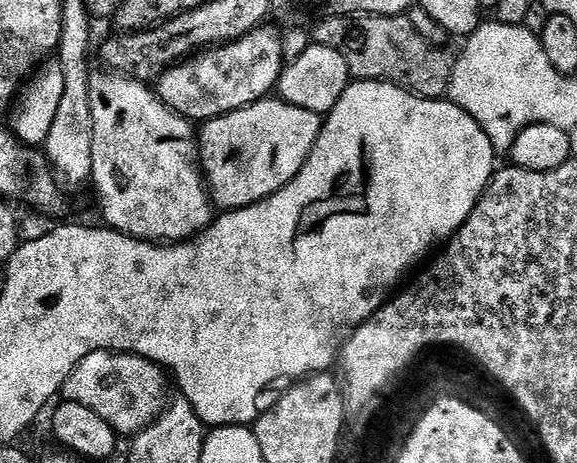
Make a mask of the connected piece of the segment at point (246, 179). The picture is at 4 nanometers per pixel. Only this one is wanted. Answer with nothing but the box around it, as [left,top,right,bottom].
[199,99,322,211]

